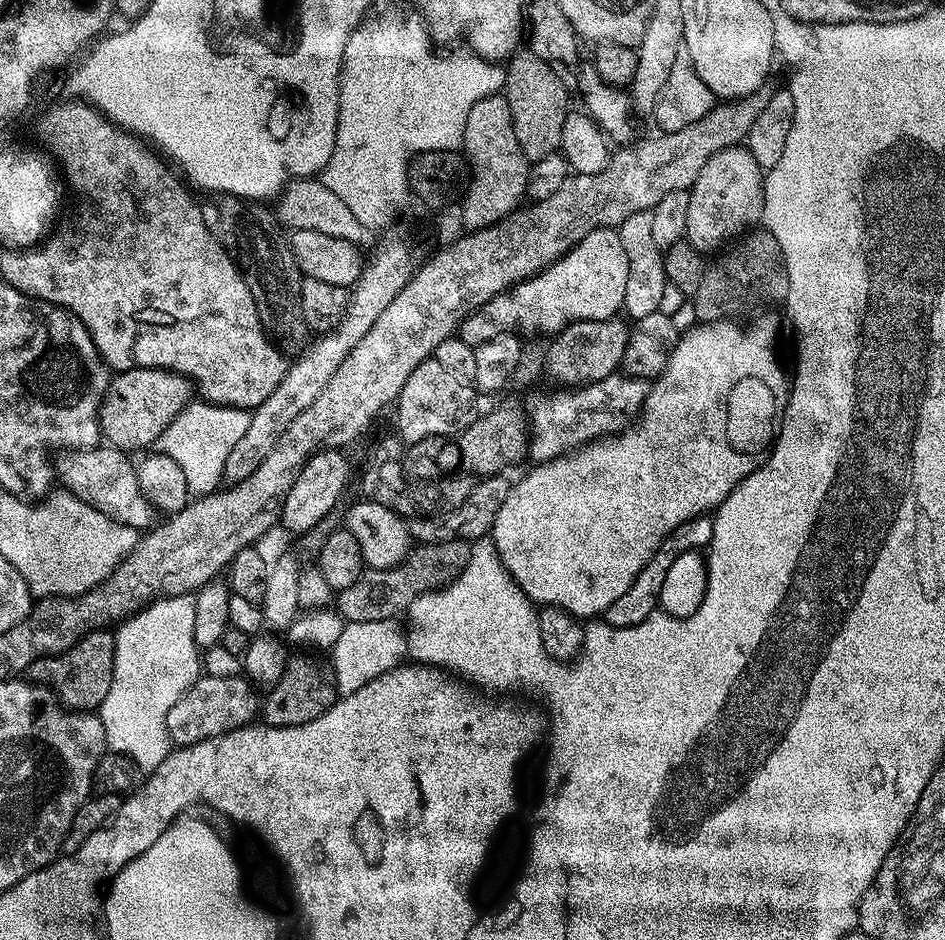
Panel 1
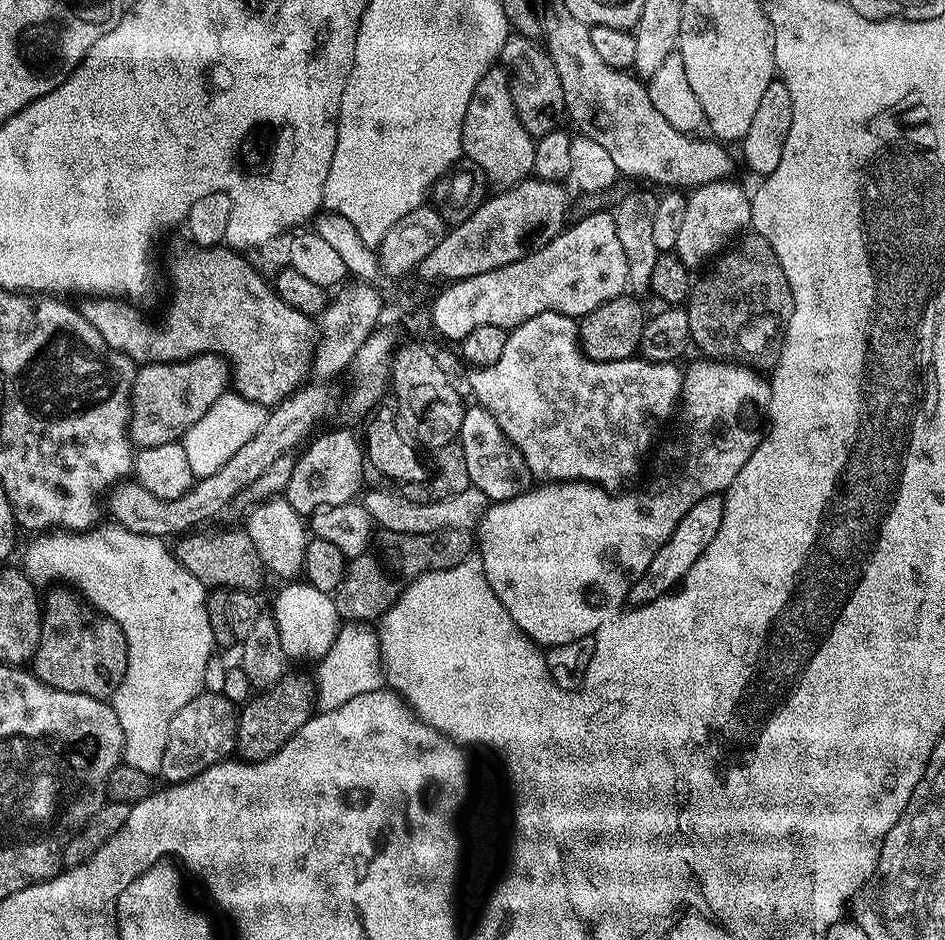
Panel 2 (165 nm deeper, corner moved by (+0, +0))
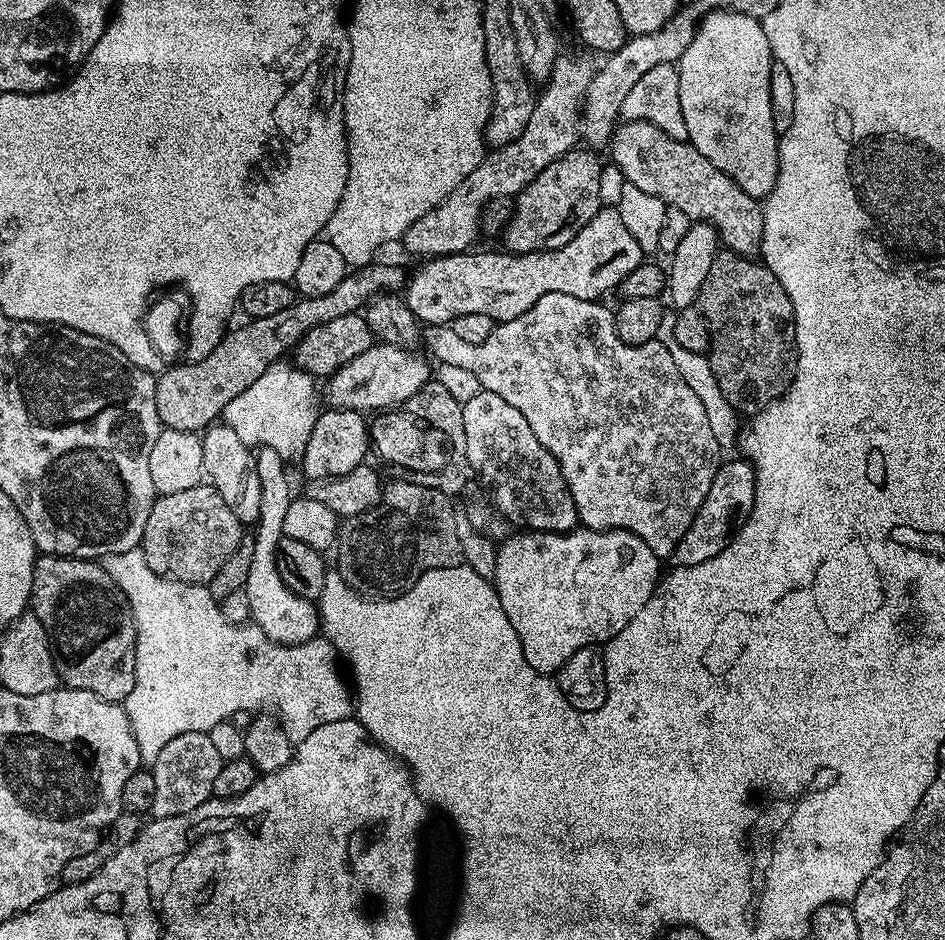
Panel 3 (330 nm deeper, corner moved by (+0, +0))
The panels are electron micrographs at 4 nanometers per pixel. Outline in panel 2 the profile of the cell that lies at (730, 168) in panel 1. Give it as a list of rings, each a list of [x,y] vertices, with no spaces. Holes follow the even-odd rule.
[[[732,183],[707,184],[702,188],[693,189],[688,196],[686,215],[674,251],[676,257],[689,270],[700,267],[703,269],[713,257],[723,253],[752,223],[752,201],[749,193],[744,193],[738,185]]]

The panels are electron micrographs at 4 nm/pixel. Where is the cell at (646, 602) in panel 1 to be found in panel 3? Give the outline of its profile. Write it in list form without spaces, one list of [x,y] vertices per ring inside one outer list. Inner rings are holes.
[[[725,459],[714,474],[714,482],[710,482],[710,494],[706,494],[706,502],[702,502],[694,522],[690,522],[690,530],[686,530],[686,534],[682,534],[682,542],[674,546],[671,563],[678,568],[689,568],[719,554],[731,542],[733,535],[744,525],[745,518],[750,514],[754,506],[755,485],[756,475],[749,460]]]

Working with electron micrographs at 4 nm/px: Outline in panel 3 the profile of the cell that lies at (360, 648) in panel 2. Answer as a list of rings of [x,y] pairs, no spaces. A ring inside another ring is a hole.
[[[132,548],[129,552],[123,552],[122,554],[103,557],[102,563],[106,574],[110,574],[110,578],[114,578],[114,582],[118,586],[118,590],[122,590],[122,594],[130,606],[132,617],[136,623],[136,677],[134,678],[134,690],[130,690],[128,697],[122,701],[122,707],[130,718],[134,742],[138,742],[138,754],[140,755],[141,765],[152,765],[158,758],[162,746],[166,746],[166,742],[170,742],[170,738],[178,738],[178,734],[190,734],[191,732],[209,733],[214,726],[217,726],[223,720],[231,720],[232,715],[237,713],[238,710],[246,710],[255,714],[261,710],[271,710],[278,717],[280,727],[283,728],[288,739],[293,742],[306,739],[310,734],[314,734],[314,730],[318,730],[318,726],[326,726],[326,722],[347,720],[353,715],[354,696],[350,691],[350,684],[346,679],[345,673],[343,676],[340,673],[339,666],[336,665],[338,653],[330,641],[323,638],[315,638],[301,644],[276,644],[252,622],[231,624],[229,620],[224,618],[221,605],[211,596],[207,586],[203,584],[184,584],[180,580],[159,576],[154,570],[150,570],[150,566],[139,548]]]

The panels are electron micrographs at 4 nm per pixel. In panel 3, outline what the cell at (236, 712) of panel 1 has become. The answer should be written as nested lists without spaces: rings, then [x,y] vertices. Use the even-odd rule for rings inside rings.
[[[207,732],[178,734],[178,738],[170,738],[170,742],[162,746],[158,758],[150,765],[154,778],[154,806],[151,815],[157,820],[185,816],[190,814],[190,810],[205,804],[212,796],[214,778],[218,778],[225,762]]]

